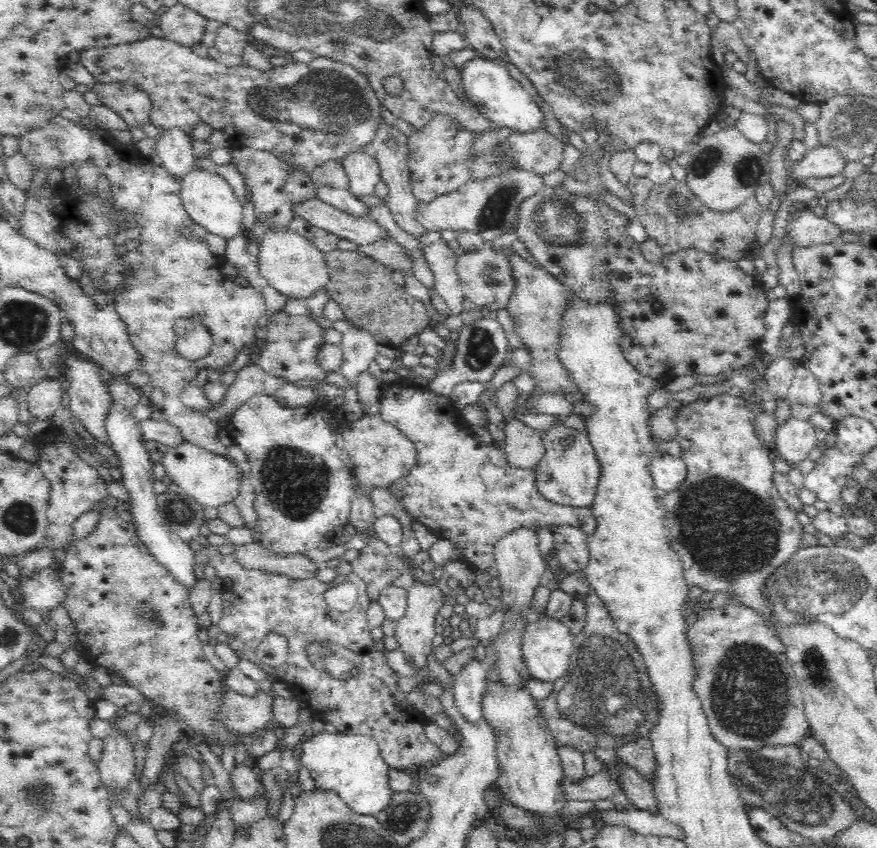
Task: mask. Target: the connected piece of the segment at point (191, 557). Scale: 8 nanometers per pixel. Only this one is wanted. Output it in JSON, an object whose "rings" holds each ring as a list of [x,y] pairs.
{"rings":[[[113,402],[106,416],[105,424],[108,444],[118,456],[119,468],[122,470],[122,482],[129,492],[131,501],[129,510],[133,516],[132,529],[138,534],[152,556],[162,563],[177,578],[178,582],[191,590],[197,582],[194,574],[195,551],[190,548],[188,542],[182,541],[180,537],[168,529],[168,524],[159,511],[159,495],[154,491],[154,472],[152,471],[152,466],[155,463],[150,459],[150,453],[146,449],[146,439],[142,435],[140,422],[132,416],[130,407]]]}

